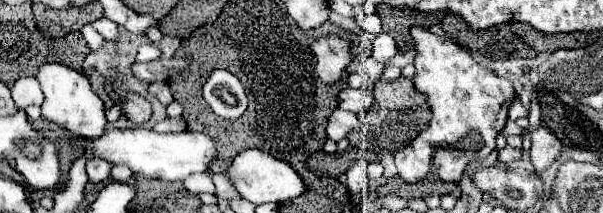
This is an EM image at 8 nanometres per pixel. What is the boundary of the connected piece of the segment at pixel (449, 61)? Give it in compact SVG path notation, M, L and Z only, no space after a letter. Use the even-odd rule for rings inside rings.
M419 26L411 28L411 38L417 50L417 74L413 82L419 92L427 94L433 118L429 126L417 138L413 138L413 142L409 142L409 146L395 154L395 166L405 182L417 184L425 180L425 176L429 174L435 148L455 146L455 142L461 140L469 130L479 130L483 138L483 150L487 156L495 148L495 136L503 130L507 122L507 112L511 102L515 100L515 92L507 78L499 78L491 70L479 66L471 58L469 50L449 42L447 38L441 38Z

